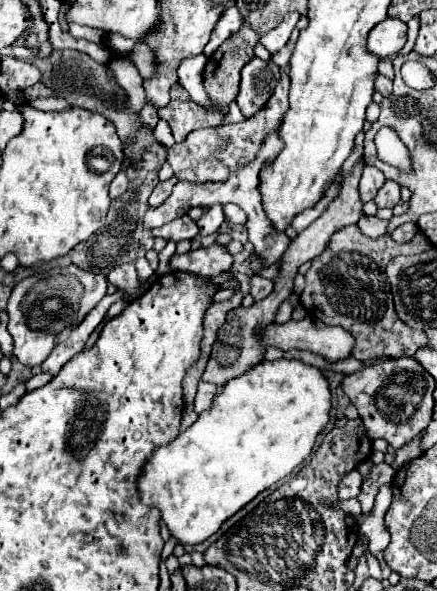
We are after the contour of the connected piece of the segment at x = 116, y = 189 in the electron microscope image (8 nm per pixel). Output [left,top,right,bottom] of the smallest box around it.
[110,170,128,198]

